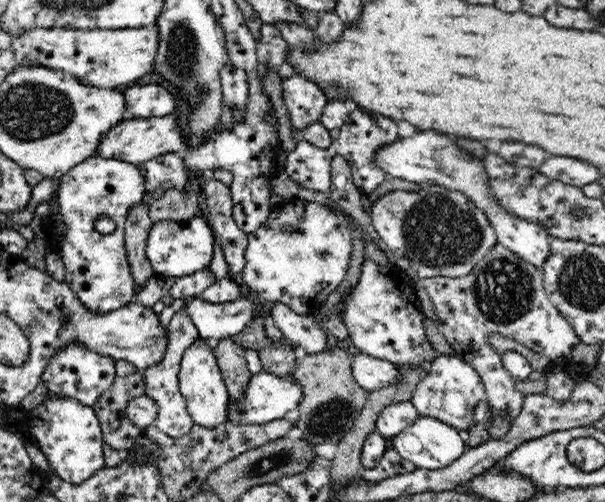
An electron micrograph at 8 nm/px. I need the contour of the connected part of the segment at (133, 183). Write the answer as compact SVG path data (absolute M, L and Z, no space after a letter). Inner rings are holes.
M95 154L74 166L74 168L71 168L64 176L59 178L55 200L66 225L64 246L60 250L62 260L64 265L66 265L64 283L74 290L78 299L86 307L90 308L90 311L112 312L134 301L134 277L132 277L130 263L126 259L124 228L130 207L142 201L144 192L145 180L138 166L123 160L100 158ZM102 215L107 215L116 223L116 228L113 232L102 234L96 231L95 222Z

